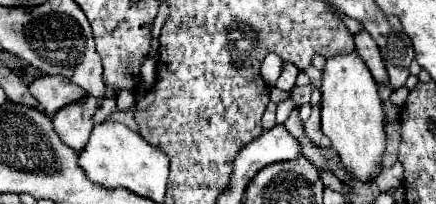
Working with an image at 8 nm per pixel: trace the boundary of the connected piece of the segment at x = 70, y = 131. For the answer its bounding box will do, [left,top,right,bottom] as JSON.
[52,96,116,152]

